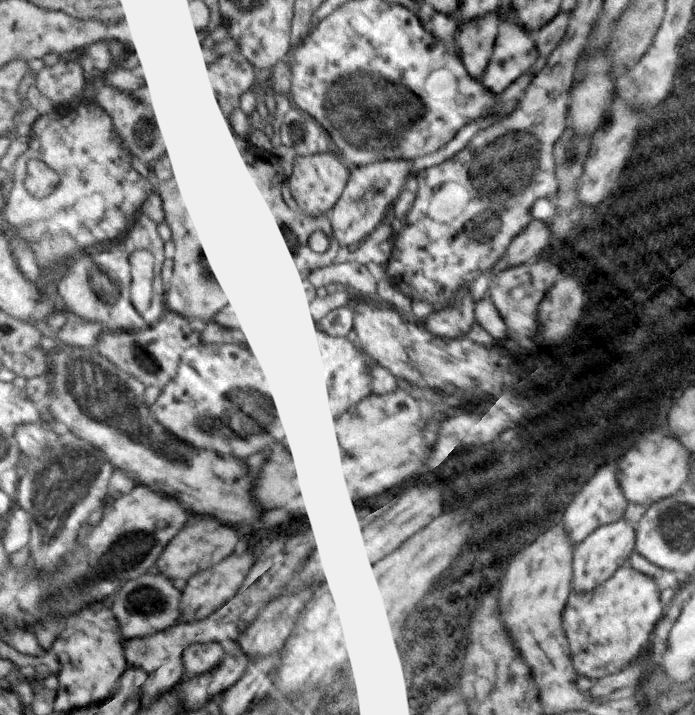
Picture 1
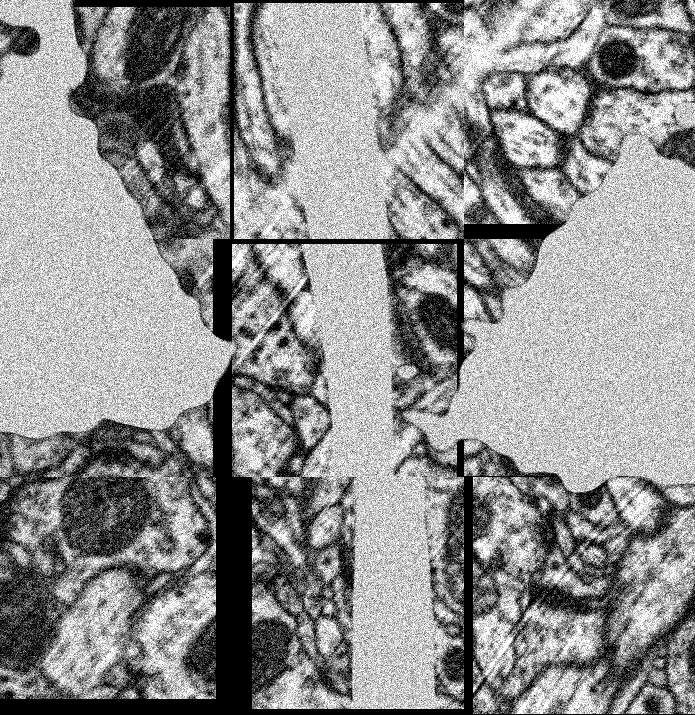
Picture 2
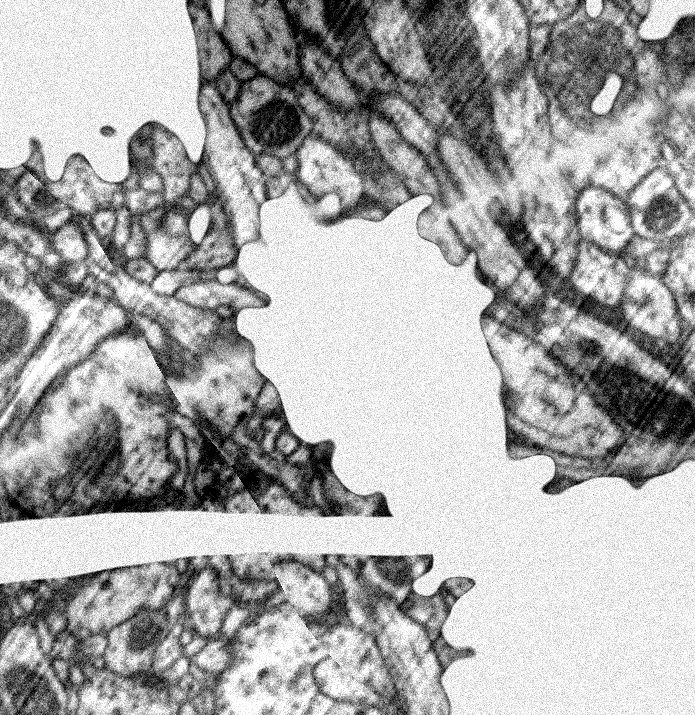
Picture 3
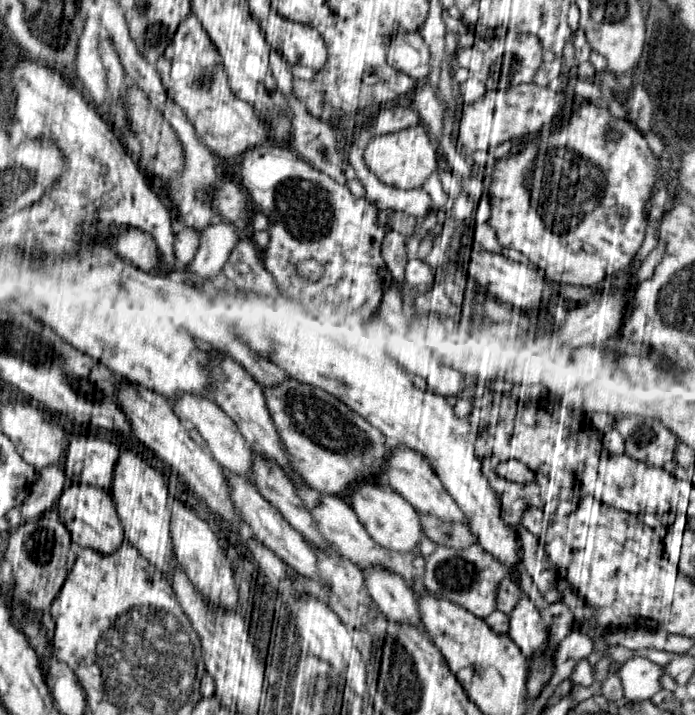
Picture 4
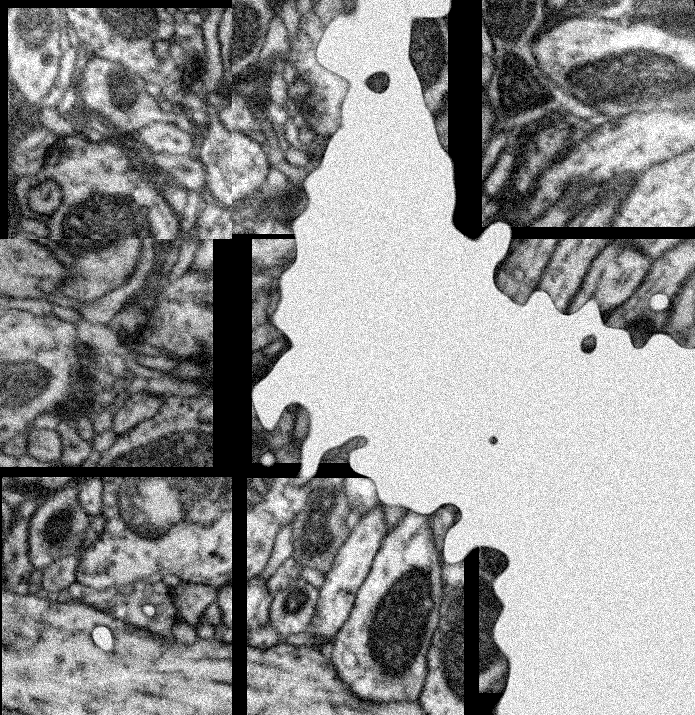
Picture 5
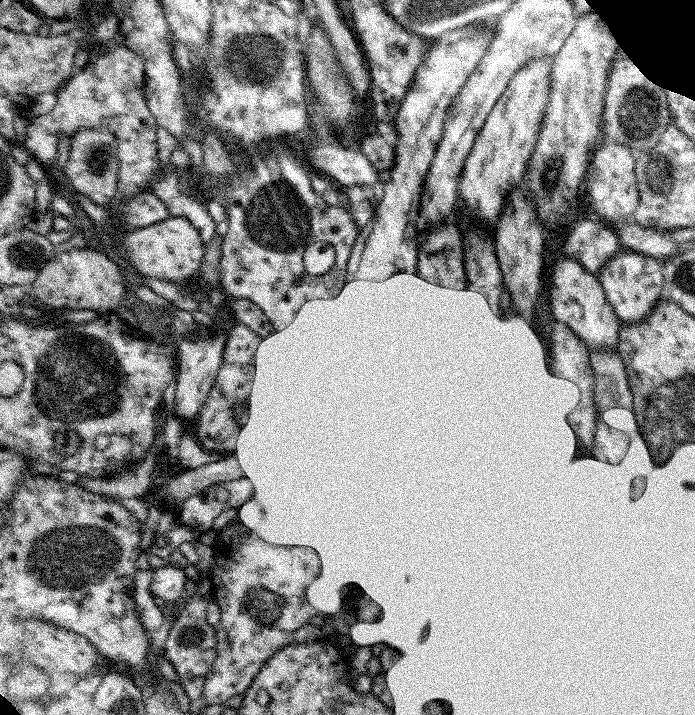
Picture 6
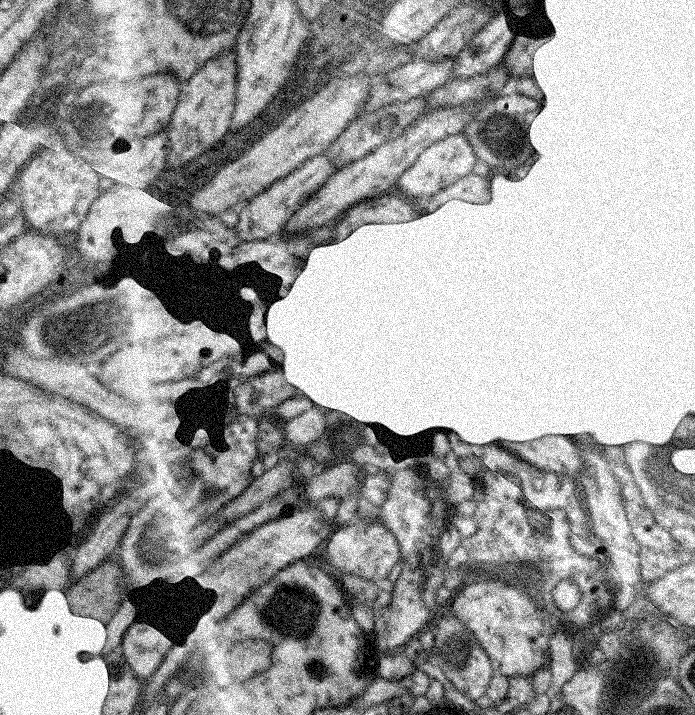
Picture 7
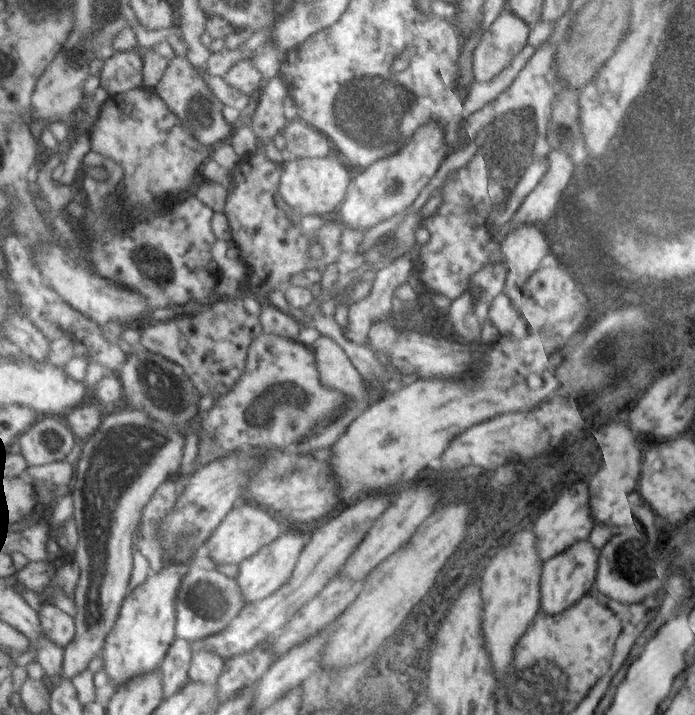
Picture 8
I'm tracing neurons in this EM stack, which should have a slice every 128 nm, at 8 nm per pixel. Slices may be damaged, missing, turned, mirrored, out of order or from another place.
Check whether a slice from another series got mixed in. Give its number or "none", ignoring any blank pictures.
none

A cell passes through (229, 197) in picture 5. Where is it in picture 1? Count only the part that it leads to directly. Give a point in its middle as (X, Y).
(316, 184)

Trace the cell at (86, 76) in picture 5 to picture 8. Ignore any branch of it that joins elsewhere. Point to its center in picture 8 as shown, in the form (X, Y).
(184, 89)

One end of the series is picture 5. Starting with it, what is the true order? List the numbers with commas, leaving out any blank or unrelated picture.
5, 2, 6, 4, 3, 7, 8, 1

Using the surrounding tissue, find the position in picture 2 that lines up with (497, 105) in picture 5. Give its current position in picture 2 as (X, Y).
(121, 163)

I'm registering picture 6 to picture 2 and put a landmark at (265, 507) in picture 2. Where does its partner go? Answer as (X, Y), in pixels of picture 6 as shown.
(176, 435)

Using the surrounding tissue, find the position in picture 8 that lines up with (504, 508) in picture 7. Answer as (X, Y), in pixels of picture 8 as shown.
(185, 249)

